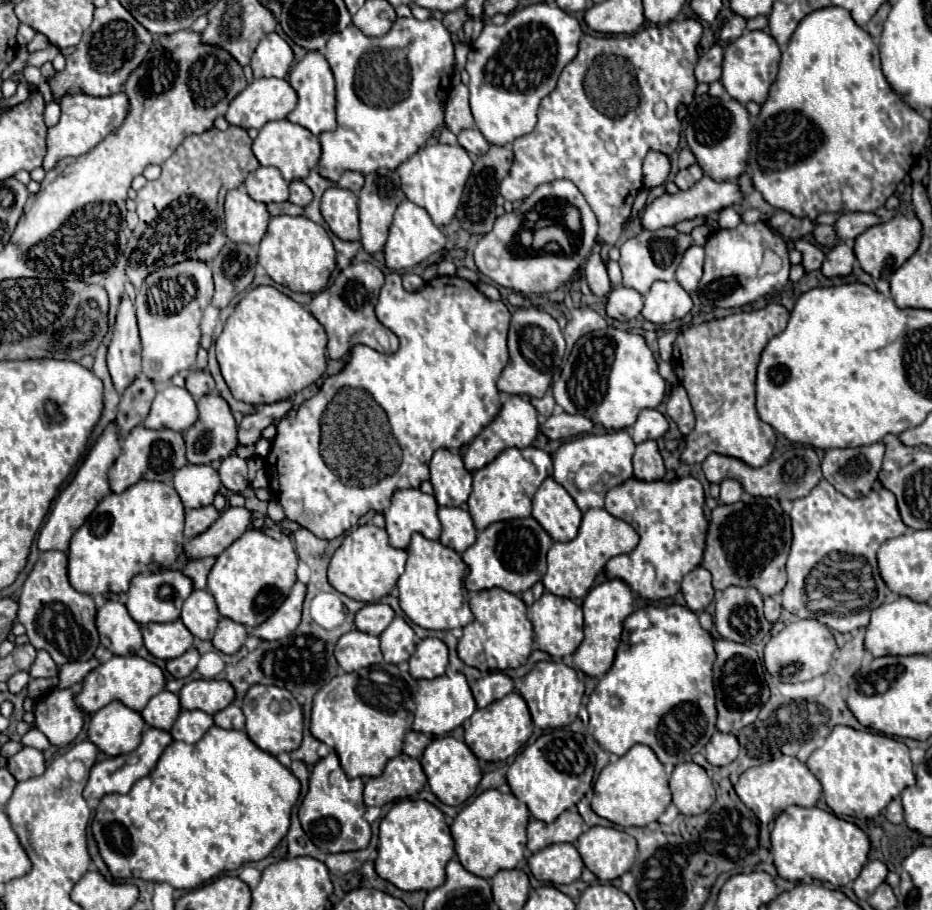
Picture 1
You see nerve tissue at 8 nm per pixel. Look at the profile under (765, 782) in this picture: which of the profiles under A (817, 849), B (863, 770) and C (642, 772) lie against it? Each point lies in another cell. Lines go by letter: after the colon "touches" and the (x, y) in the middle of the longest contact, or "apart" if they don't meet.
A: touches (790, 806)
B: touches (815, 778)
C: apart

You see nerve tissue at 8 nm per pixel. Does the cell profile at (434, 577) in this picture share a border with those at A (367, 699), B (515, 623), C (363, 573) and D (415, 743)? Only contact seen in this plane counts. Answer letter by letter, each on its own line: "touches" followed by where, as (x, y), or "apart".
A: apart
B: touches (471, 612)
C: touches (403, 571)
D: apart

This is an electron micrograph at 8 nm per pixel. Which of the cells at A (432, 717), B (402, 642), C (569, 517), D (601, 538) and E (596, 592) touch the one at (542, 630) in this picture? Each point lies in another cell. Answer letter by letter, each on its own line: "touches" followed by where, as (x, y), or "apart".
A: apart
B: apart
C: apart
D: touches (562, 596)
E: touches (582, 628)

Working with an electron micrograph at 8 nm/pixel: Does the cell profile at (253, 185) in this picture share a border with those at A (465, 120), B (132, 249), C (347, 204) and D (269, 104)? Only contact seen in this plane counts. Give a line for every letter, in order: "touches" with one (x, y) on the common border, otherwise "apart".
A: apart
B: touches (248, 174)
C: apart
D: apart

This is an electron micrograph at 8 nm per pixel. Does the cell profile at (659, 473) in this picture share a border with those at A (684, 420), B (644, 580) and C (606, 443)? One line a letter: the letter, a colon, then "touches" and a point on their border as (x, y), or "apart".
A: apart
B: touches (646, 480)
C: touches (632, 460)

